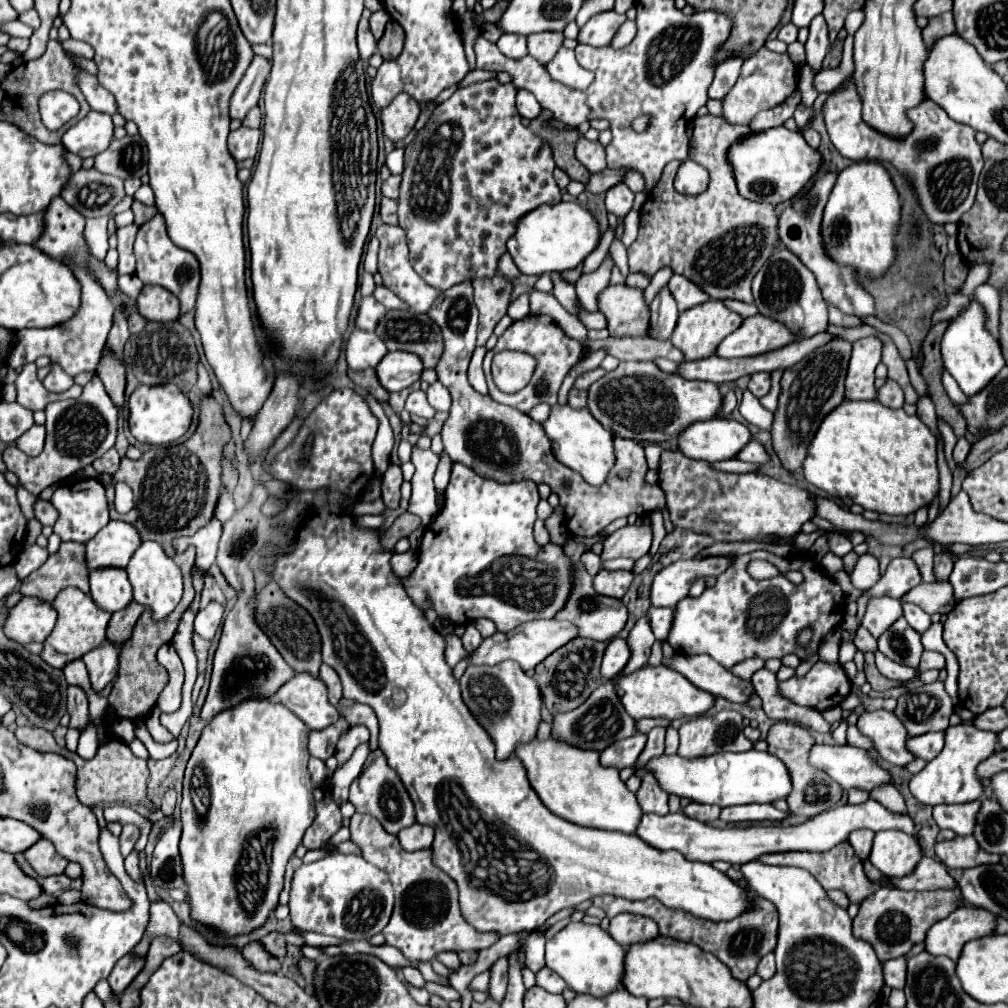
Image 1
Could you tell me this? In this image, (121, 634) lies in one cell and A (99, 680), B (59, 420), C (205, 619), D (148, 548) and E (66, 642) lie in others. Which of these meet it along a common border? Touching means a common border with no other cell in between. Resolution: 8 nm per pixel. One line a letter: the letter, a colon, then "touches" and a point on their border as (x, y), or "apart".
A: touches (114, 641)
B: apart
C: apart
D: touches (140, 605)
E: touches (107, 626)

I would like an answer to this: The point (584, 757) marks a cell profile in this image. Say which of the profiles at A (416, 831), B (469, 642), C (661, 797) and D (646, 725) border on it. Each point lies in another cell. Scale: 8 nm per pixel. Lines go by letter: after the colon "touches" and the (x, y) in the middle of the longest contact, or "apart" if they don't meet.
A: apart
B: apart
C: touches (639, 803)
D: apart

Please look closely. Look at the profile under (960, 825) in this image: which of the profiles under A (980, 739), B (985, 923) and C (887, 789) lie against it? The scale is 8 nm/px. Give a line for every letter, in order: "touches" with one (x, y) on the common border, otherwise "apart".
A: touches (957, 802)
B: apart
C: apart

